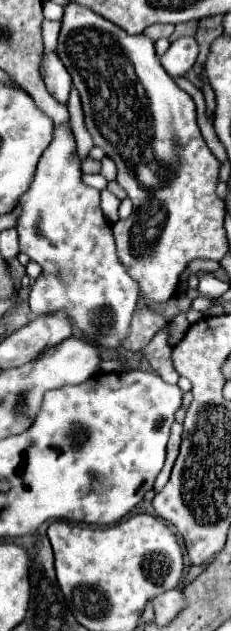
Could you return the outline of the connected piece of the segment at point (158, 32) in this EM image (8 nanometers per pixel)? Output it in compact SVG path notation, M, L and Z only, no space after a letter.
M156 24L156 26L152 26L152 28L146 28L144 34L150 36L150 38L156 42L156 40L160 40L160 38L168 38L168 36L172 34L172 30L174 30L174 26L170 26L170 24L166 24L166 26Z

